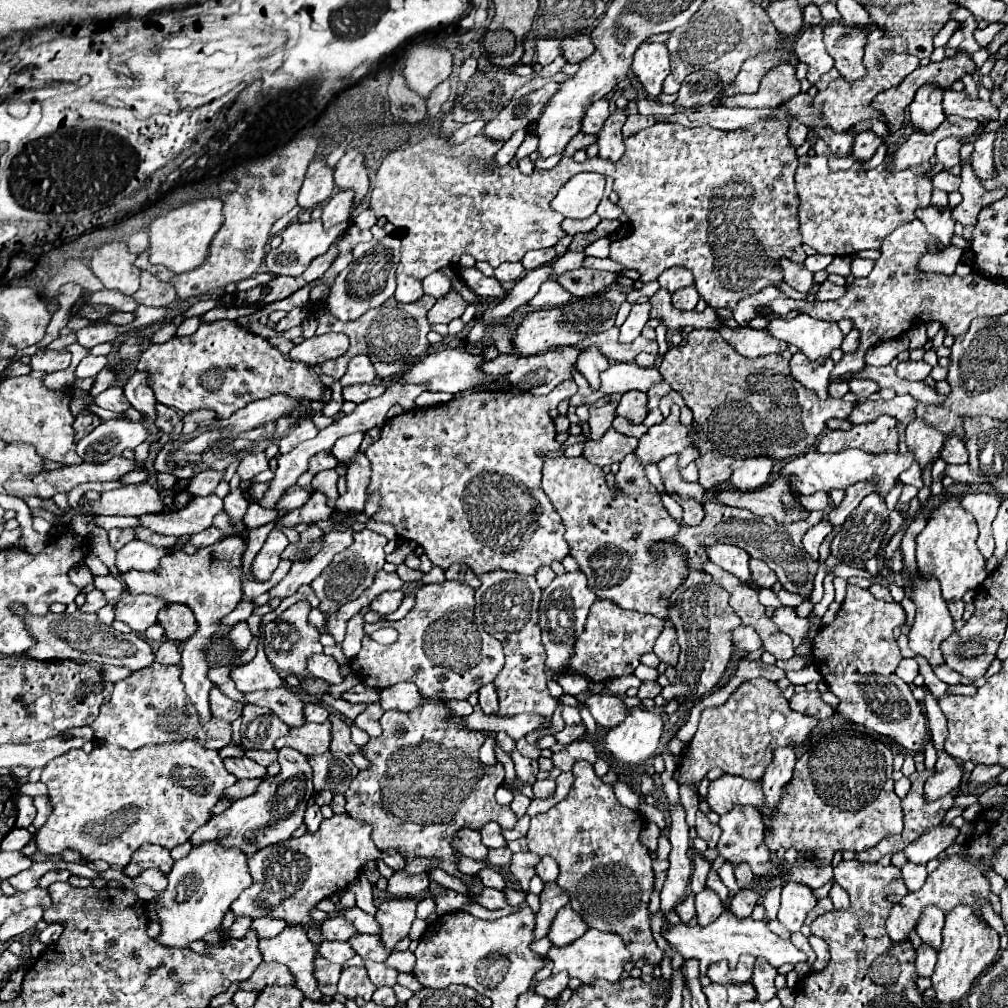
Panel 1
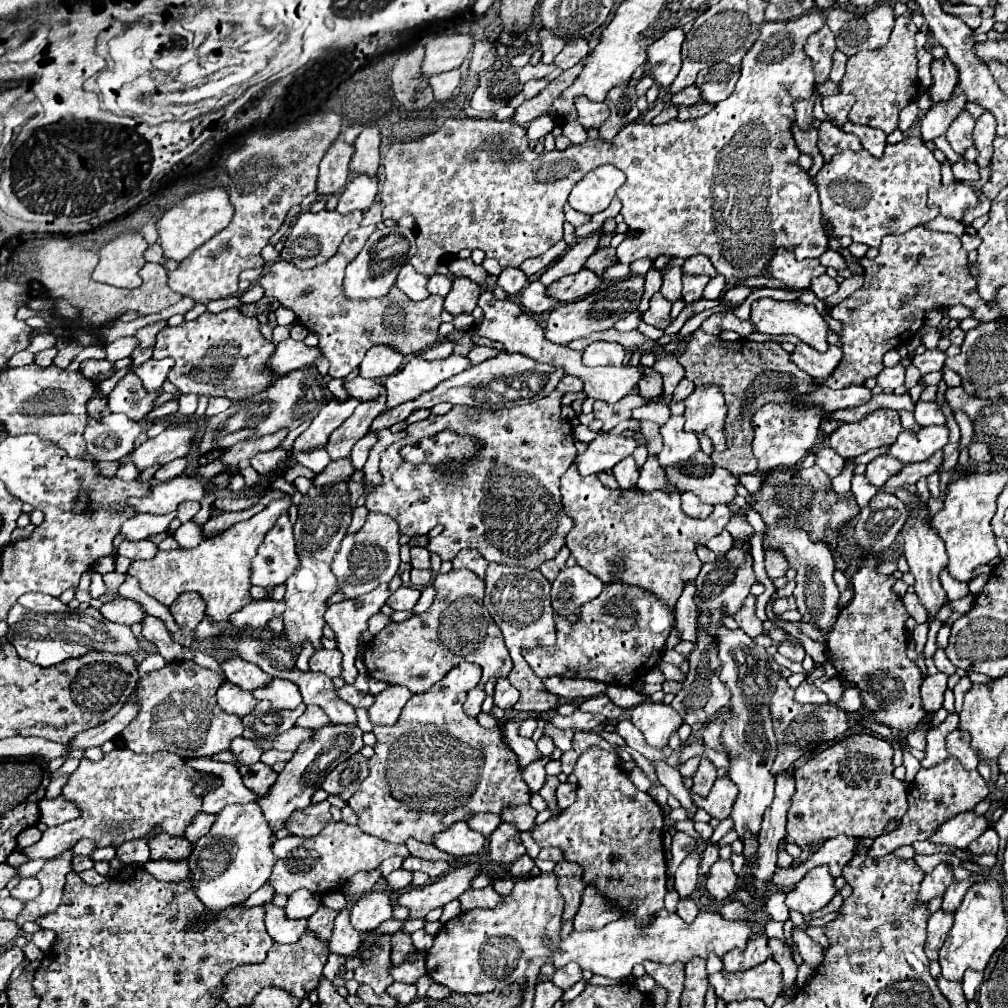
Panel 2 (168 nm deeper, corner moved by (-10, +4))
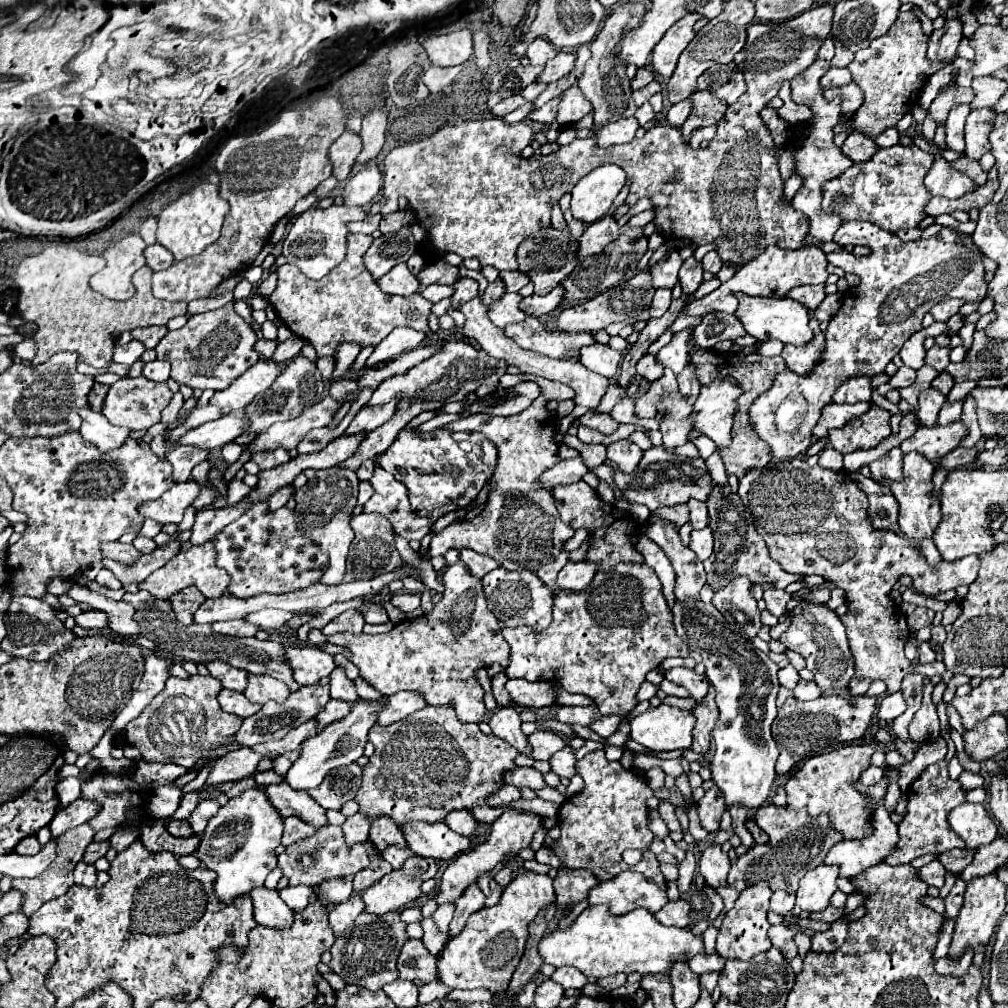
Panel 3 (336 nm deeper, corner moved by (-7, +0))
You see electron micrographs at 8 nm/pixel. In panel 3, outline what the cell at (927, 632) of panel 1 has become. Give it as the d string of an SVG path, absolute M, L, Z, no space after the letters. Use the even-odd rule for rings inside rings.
M910 453L910 455L904 455L904 475L902 475L902 479L894 481L890 485L892 495L900 503L900 517L898 517L900 533L914 543L920 543L924 539L932 539L934 531L940 523L940 503L934 497L932 473L934 473L934 465L930 461L926 461L924 457L918 457L918 453Z

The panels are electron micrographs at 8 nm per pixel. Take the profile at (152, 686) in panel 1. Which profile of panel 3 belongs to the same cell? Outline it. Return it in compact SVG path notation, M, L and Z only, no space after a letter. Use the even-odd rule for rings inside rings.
M170 675L166 687L152 699L152 703L126 727L126 739L142 753L144 761L176 763L192 769L198 759L222 747L238 729L242 719L224 713L216 701L222 683L212 675L190 675L186 679Z

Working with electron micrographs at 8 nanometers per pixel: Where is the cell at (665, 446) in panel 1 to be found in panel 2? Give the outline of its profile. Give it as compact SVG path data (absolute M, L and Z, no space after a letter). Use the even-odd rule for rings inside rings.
M701 385L685 399L685 431L707 433L713 439L715 451L727 449L727 443L725 443L725 415L727 415L727 405L723 401L723 393L721 393L719 385Z

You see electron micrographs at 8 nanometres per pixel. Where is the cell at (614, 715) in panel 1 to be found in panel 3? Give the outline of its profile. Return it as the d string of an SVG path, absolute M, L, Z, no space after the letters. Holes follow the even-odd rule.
M596 705L588 707L560 707L556 719L562 723L580 723L580 725L590 725L590 721L598 721L600 711Z

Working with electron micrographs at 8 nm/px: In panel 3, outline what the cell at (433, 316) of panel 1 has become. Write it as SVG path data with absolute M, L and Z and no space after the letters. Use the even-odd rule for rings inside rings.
M460 277L454 283L454 295L450 297L452 299L452 309L458 309L458 305L468 303L476 295L478 295L478 283L474 279L470 279L470 277Z

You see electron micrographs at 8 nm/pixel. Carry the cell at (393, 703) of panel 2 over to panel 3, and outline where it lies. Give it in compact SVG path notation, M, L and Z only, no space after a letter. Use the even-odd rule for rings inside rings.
M398 691L386 697L386 705L378 713L378 725L392 725L422 707L426 707L426 703L422 701L422 697L418 697L418 693Z

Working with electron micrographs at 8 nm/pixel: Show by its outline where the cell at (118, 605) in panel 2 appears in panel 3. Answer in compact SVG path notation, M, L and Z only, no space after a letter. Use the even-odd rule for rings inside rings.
M86 609L74 619L76 619L76 625L84 629L106 629L108 627L108 615L96 609Z

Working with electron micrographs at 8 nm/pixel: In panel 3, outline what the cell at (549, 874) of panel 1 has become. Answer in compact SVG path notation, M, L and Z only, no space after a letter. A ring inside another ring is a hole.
M542 845L540 851L536 851L536 861L538 861L538 863L546 863L546 865L550 865L550 867L554 867L554 869L560 867L558 855L556 855L550 847L546 847L546 845Z

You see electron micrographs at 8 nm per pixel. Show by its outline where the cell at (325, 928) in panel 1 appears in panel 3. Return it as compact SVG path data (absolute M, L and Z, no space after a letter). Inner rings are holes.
M410 857L402 869L388 873L378 883L362 893L362 901L366 905L366 913L382 915L390 911L398 911L408 903L420 897L420 885L426 879L432 879L438 871L434 859Z

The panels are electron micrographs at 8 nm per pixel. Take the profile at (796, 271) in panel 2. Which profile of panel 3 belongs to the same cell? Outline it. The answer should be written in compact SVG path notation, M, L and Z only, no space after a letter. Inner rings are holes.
M770 245L762 255L758 255L754 261L748 261L746 265L742 265L742 269L738 269L728 281L724 281L718 289L714 289L712 293L704 295L702 299L692 301L680 315L706 315L710 311L728 311L734 313L736 311L736 293L746 293L746 295L762 295L762 297L786 297L786 293L796 287L796 285L818 285L818 283L826 283L828 279L828 271L826 271L826 253L818 247L818 245L810 245L808 249L800 249L800 251L790 251L790 249L780 249L776 245Z

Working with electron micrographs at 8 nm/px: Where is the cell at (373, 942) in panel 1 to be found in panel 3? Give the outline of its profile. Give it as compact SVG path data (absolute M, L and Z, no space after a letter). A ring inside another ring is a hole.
M408 939L398 957L398 971L400 979L422 979L430 983L436 979L436 957L428 953L420 939Z

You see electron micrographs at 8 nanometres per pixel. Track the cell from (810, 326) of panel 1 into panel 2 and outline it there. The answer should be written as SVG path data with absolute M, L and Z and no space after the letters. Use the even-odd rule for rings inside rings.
M761 297L751 305L751 323L755 325L757 333L765 335L795 335L799 341L811 345L817 351L825 351L827 343L827 323L819 315L813 305L805 305L801 301L775 301L769 297Z

